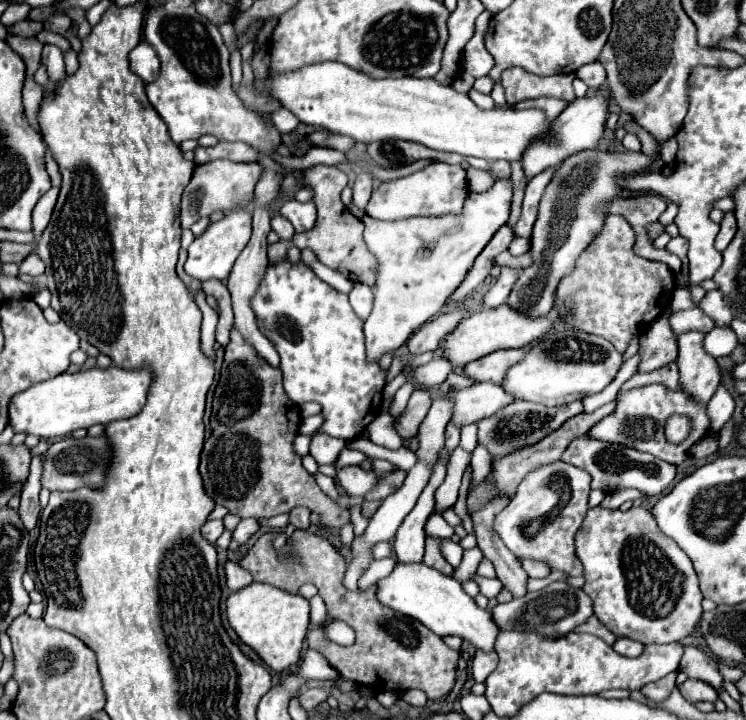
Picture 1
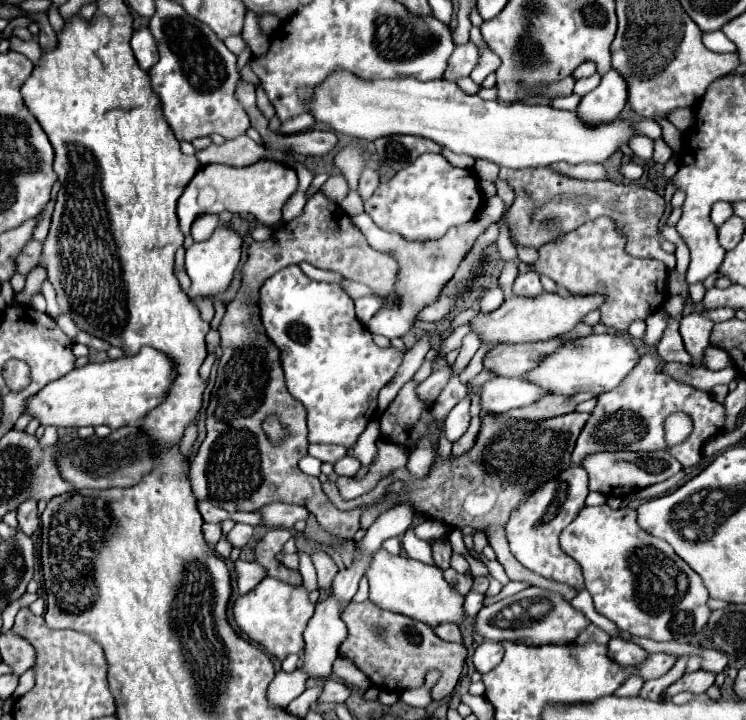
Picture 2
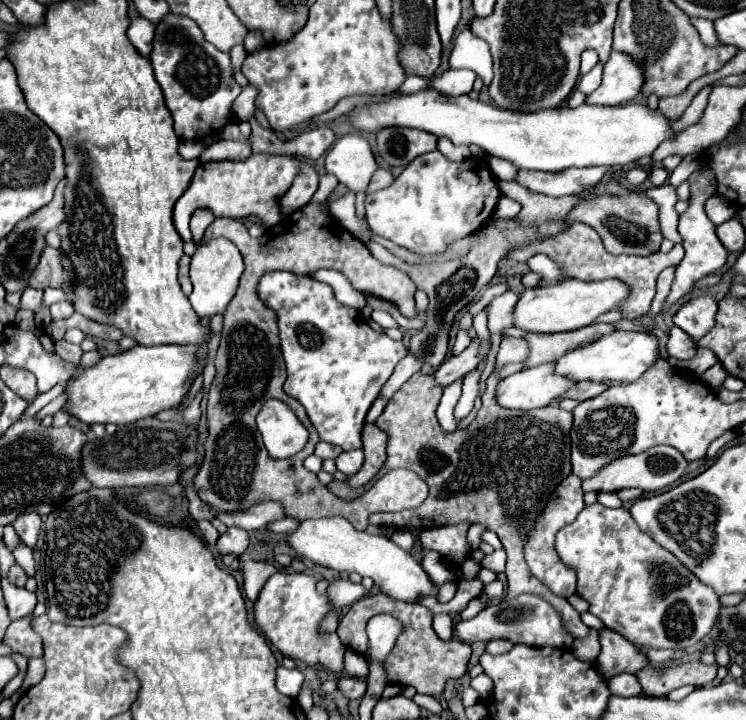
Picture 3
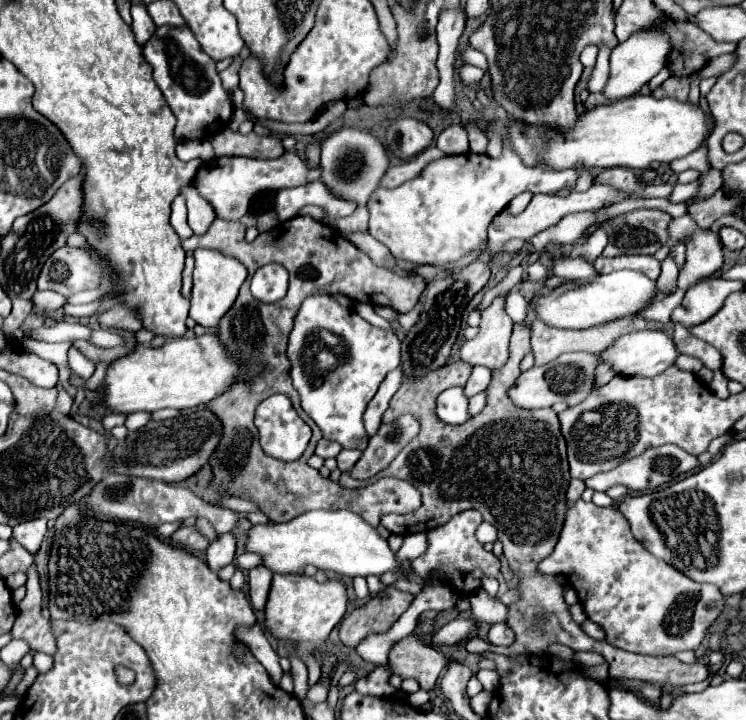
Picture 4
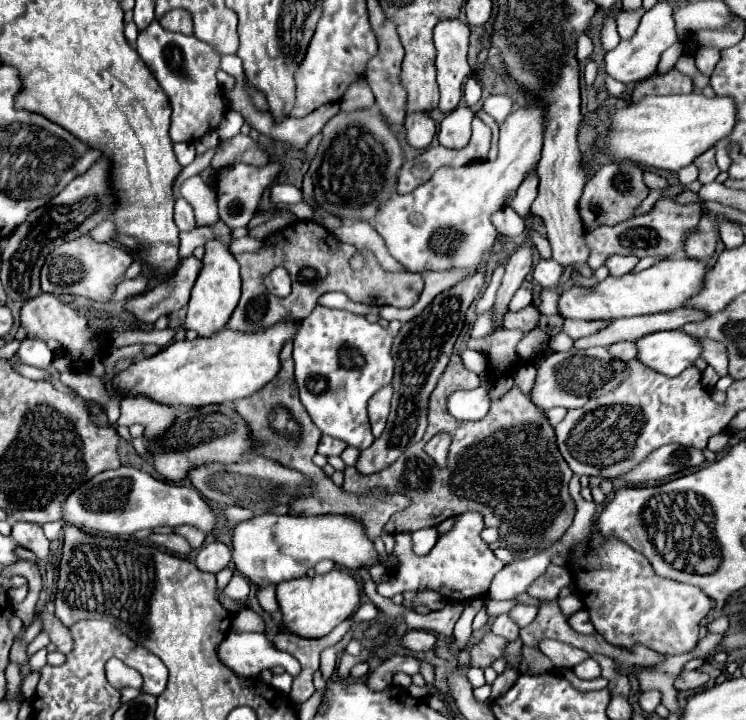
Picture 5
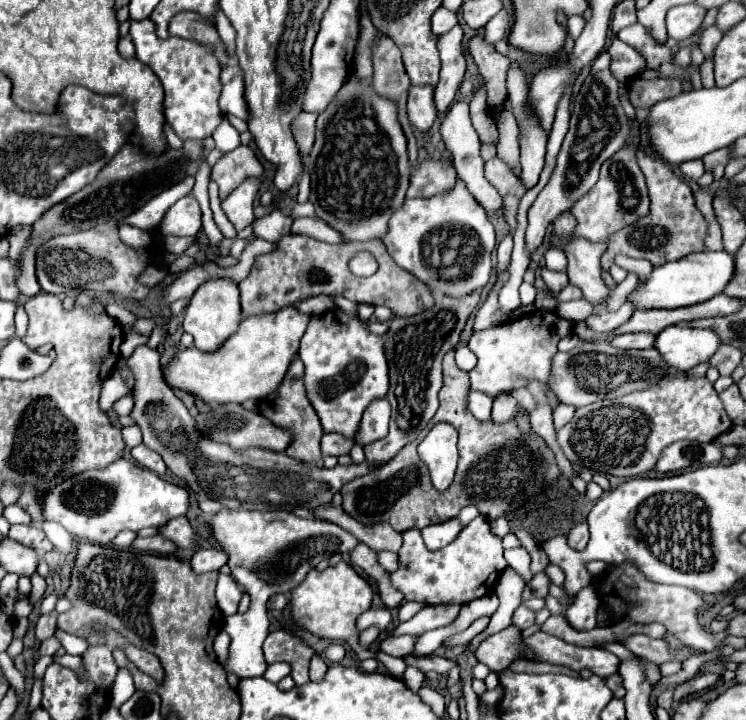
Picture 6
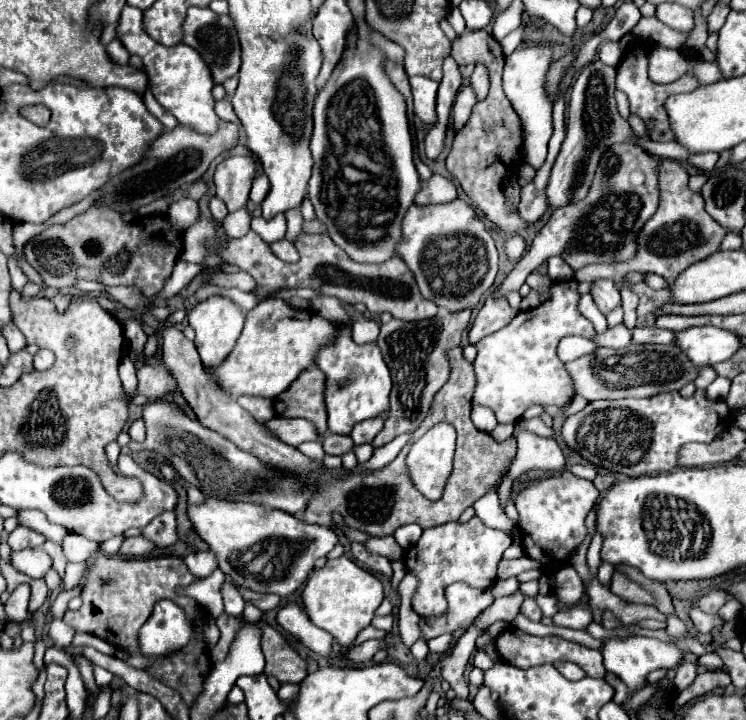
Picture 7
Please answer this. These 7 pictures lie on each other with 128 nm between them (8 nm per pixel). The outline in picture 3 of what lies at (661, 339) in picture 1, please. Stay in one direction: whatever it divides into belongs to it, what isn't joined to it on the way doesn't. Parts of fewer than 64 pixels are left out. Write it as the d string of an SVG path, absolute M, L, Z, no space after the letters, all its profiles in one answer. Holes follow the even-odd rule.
M674 326L670 330L670 338L668 338L668 344L666 344L666 350L670 356L674 358L680 358L680 360L690 360L696 356L696 342L686 334L682 332L678 326Z

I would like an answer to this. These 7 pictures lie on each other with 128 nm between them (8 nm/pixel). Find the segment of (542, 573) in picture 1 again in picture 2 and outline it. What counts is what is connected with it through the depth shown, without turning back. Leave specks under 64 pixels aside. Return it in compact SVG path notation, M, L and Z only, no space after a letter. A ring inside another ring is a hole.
M570 412L564 416L556 416L552 420L540 420L540 422L504 420L504 414L484 414L482 426L474 440L474 446L460 458L454 454L448 458L442 458L436 452L436 460L430 468L430 474L422 480L416 480L408 472L408 468L400 468L400 470L388 474L388 478L384 476L376 484L374 490L370 490L364 496L354 498L350 502L342 500L334 482L326 482L326 484L322 484L322 488L324 488L324 494L330 498L330 502L336 508L340 508L340 510L362 508L361 528L370 528L372 522L395 503L395 499L398 503L403 498L408 506L412 506L414 512L418 512L426 518L432 518L432 520L440 520L442 524L450 526L450 528L464 528L464 526L478 528L488 534L488 540L490 540L496 556L500 558L500 564L504 566L510 580L528 582L530 586L560 592L564 596L564 600L570 600L576 594L570 586L556 584L552 580L536 576L534 572L524 568L510 554L508 540L504 536L504 524L508 522L508 516L518 508L520 500L524 500L524 496L528 496L528 492L534 492L534 488L540 488L540 484L546 484L546 480L556 478L564 468L572 466L570 456L572 456L576 438L578 438L582 426L586 424L586 420L588 420L588 414L580 414L580 412ZM395 481L402 482L408 490L393 494L388 500L383 499L388 484Z

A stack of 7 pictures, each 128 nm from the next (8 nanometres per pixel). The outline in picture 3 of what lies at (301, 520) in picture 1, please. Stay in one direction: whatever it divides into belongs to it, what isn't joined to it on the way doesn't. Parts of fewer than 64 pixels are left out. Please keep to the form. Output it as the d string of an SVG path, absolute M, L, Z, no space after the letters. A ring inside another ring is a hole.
M264 502L242 512L216 512L216 518L222 520L228 528L238 526L244 530L258 530L272 520L284 518L284 510L278 502Z

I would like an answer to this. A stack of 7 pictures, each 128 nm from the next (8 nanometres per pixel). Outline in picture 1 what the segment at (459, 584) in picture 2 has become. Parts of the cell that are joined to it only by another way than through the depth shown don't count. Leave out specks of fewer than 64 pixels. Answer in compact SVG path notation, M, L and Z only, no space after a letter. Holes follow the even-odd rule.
M477 546L473 549L465 550L461 564L454 569L452 577L460 584L472 579L483 557L482 551Z

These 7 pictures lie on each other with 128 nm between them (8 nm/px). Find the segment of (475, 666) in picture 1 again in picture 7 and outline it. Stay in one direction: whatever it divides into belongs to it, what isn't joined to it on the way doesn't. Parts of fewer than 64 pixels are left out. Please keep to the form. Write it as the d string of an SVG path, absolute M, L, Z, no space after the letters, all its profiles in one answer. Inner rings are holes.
M528 596L524 598L520 612L522 612L524 616L528 616L530 620L534 620L534 622L540 622L540 618L542 618L542 612L540 612L536 600L534 600L534 598L528 598Z

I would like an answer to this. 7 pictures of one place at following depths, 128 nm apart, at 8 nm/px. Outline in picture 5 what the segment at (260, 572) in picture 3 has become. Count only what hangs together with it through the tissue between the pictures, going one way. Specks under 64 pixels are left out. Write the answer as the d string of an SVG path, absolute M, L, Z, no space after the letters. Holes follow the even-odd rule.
M264 586L258 590L258 602L266 612L276 612L278 610L278 600L276 600L276 586Z

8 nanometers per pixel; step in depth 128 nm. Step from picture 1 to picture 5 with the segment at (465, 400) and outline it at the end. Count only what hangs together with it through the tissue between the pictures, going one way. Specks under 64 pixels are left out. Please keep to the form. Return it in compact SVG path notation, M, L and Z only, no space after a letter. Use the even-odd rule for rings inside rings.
M588 348L588 350L568 350L568 352L554 352L548 354L546 360L540 362L536 386L532 392L532 402L542 408L580 408L588 400L604 396L620 386L624 376L628 374L628 362L612 358L606 348Z

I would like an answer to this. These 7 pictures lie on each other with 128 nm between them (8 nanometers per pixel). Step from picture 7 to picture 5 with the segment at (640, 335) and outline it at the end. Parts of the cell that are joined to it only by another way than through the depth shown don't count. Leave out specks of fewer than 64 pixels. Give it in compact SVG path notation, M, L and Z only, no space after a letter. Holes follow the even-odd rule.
M616 342L610 348L610 354L620 360L632 360L636 358L636 342Z

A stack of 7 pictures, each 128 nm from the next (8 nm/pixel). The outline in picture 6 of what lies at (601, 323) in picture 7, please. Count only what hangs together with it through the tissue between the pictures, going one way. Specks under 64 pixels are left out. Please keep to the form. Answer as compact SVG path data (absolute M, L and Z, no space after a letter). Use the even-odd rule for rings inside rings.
M580 298L580 300L574 300L574 302L562 302L562 304L558 304L556 312L558 312L562 318L580 322L580 320L586 320L588 316L596 314L596 308L594 308L588 300Z

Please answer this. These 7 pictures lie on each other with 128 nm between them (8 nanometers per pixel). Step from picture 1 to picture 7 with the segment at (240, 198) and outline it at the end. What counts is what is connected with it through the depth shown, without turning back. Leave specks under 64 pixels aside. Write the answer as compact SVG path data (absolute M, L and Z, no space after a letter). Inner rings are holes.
M186 198L186 200L180 200L176 204L172 204L168 208L168 218L172 220L174 226L186 230L188 226L191 226L200 215L199 204L197 201ZM242 208L242 210L234 212L234 214L228 214L224 218L222 226L224 226L224 230L226 230L226 234L230 238L242 238L250 230L250 218L252 218L250 212L246 208Z

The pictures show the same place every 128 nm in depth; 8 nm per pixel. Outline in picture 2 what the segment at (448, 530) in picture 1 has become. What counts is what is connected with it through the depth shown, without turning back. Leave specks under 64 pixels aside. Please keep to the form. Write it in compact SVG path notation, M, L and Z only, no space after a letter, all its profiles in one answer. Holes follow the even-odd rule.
M424 520L422 524L414 526L414 534L422 540L432 540L432 538L440 538L444 532L448 532L450 528L438 520Z

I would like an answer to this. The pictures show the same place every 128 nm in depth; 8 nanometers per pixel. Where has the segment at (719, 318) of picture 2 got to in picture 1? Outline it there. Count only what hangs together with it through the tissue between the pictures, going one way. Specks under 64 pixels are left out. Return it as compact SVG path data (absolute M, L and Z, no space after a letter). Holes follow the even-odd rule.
M692 308L692 310L680 310L680 312L670 314L670 326L676 336L680 336L682 332L688 332L688 330L710 332L714 328L714 320L710 316L706 316L700 308Z

